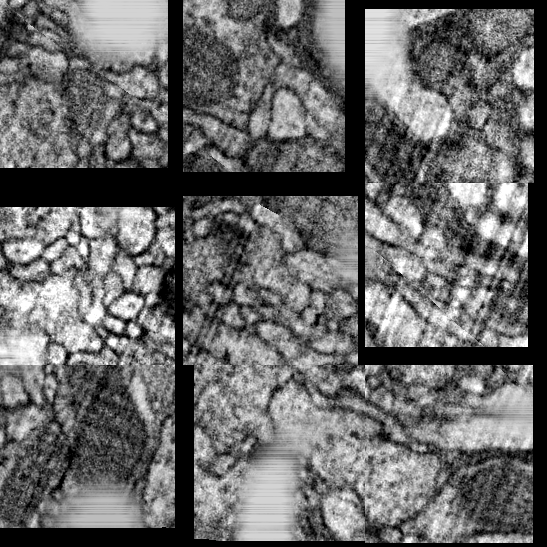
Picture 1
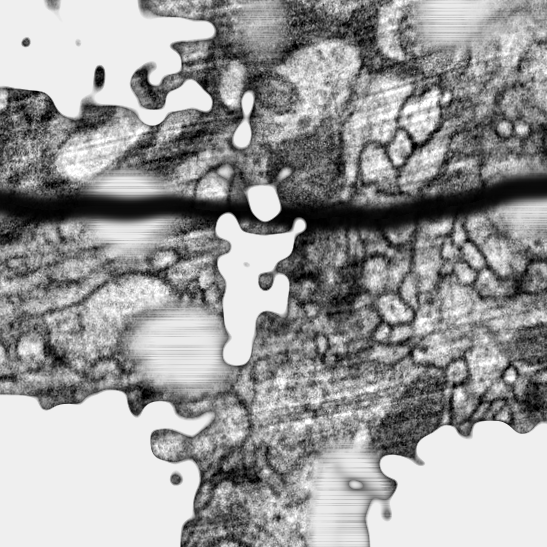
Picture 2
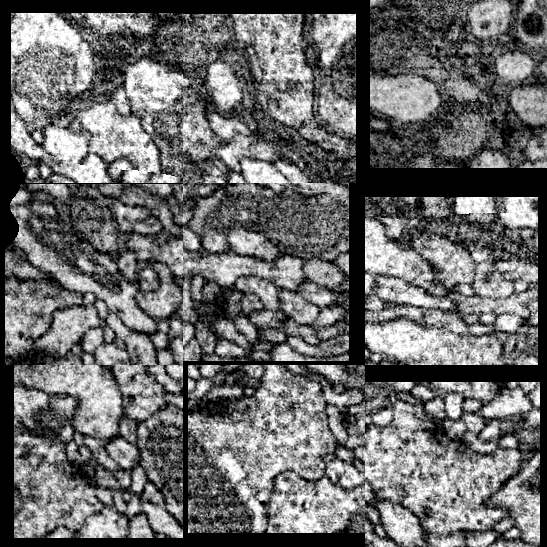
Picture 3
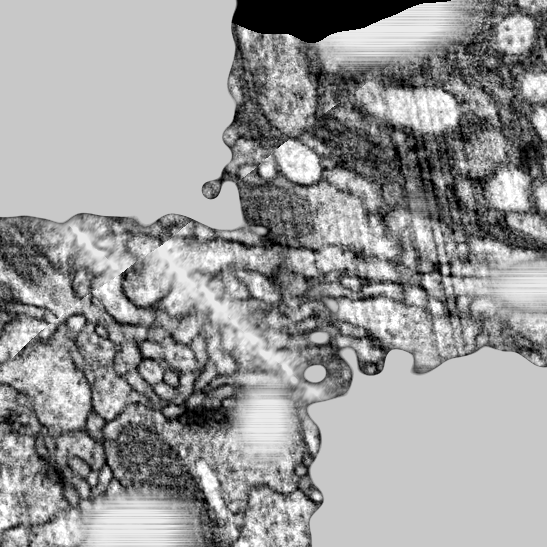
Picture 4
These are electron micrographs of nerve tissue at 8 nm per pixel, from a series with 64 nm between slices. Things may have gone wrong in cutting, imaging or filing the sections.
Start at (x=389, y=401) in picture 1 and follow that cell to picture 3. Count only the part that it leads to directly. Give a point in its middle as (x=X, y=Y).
(x=475, y=424)

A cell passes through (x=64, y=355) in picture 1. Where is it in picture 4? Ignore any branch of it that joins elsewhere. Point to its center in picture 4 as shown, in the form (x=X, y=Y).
(x=94, y=424)

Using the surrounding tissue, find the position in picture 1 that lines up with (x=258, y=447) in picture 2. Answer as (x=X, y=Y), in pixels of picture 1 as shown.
(x=257, y=425)

